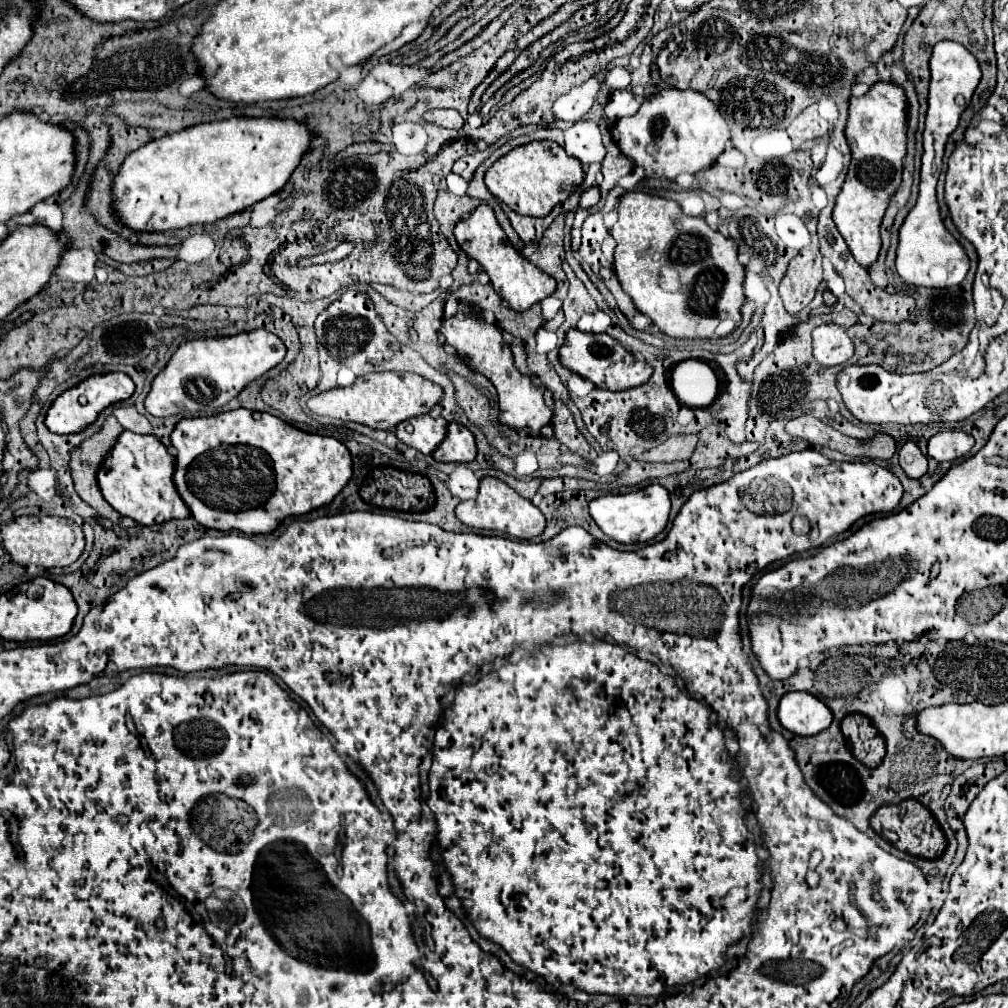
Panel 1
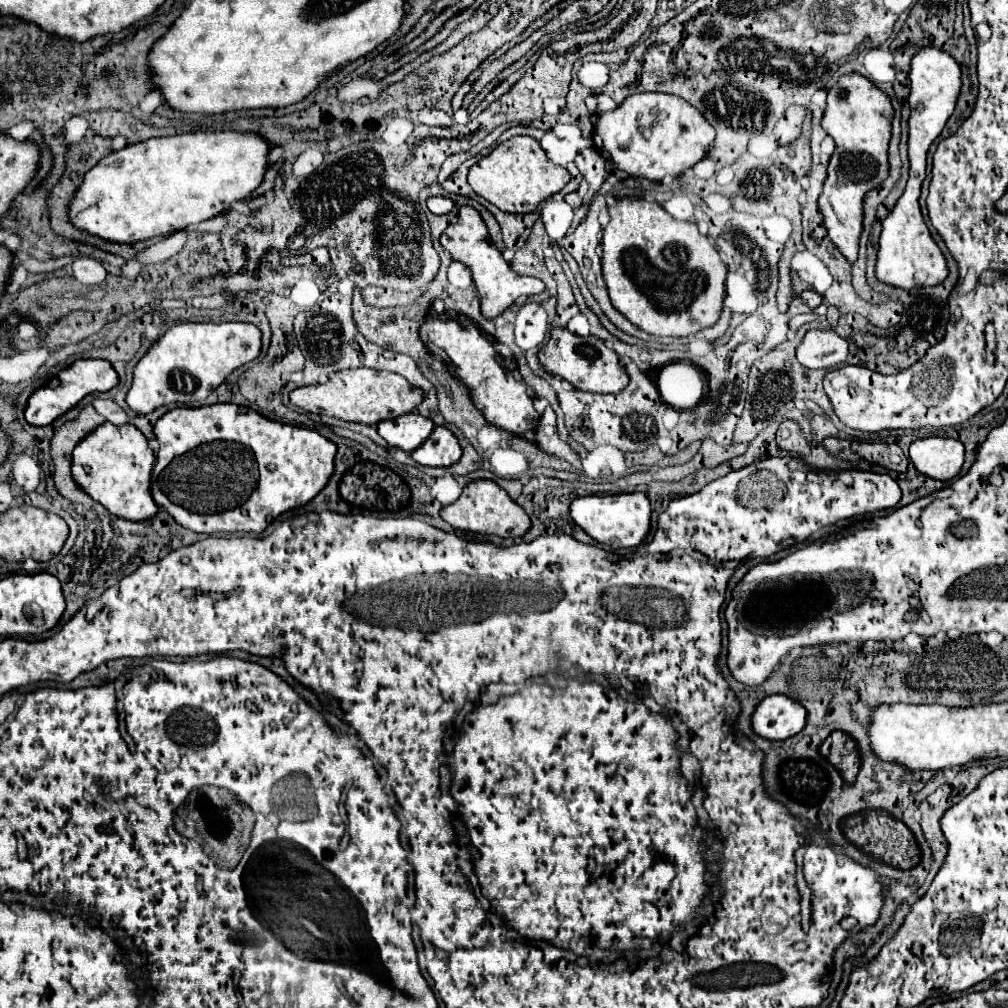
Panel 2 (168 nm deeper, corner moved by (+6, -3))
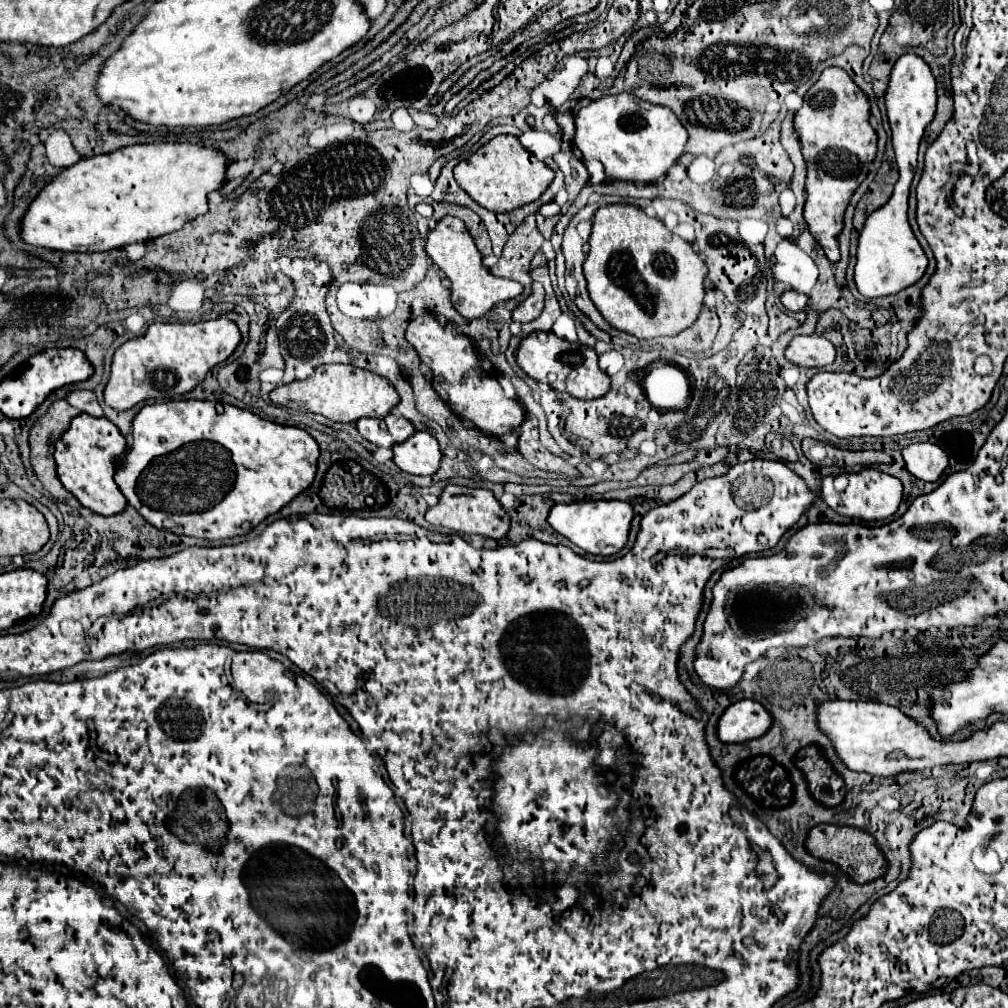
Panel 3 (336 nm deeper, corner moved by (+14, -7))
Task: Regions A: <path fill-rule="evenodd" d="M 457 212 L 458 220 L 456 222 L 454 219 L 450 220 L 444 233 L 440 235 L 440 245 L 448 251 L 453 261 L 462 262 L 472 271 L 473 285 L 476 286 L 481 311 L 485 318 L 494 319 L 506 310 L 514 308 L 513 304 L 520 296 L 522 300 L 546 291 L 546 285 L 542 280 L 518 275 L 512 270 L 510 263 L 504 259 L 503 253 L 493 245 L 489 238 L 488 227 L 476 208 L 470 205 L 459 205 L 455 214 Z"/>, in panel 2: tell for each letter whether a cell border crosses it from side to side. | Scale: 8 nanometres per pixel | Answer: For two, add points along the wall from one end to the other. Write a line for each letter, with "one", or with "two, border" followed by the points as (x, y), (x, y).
A: one

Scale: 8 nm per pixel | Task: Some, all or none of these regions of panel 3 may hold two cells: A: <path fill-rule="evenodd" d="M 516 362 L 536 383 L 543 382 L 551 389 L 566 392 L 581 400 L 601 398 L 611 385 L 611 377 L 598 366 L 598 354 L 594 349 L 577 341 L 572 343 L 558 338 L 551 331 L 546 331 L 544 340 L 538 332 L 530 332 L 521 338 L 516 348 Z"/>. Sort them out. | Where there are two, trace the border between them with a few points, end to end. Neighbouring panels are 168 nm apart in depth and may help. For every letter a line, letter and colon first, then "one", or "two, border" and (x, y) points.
A: one

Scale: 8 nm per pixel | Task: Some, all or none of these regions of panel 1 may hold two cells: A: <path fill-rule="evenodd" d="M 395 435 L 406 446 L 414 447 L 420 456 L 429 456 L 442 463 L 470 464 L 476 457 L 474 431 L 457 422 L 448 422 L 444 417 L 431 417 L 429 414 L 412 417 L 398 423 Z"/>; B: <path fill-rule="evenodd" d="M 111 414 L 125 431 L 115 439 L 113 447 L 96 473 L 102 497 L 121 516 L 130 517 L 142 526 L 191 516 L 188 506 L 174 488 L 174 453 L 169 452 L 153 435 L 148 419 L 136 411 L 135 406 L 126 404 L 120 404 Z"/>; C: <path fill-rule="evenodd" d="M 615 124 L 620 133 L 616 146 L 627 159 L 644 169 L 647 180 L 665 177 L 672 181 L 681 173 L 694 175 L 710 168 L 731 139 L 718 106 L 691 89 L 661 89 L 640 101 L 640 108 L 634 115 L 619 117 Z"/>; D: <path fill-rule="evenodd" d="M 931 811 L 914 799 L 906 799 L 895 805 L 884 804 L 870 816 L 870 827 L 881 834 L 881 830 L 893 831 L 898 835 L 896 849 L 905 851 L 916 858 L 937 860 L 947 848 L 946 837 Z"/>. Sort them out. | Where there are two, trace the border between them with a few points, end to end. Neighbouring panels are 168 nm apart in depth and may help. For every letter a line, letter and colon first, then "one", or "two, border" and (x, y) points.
A: two, border (449, 422), (445, 434), (431, 454)
B: two, border (125, 430), (141, 434), (152, 434)
C: one
D: one

